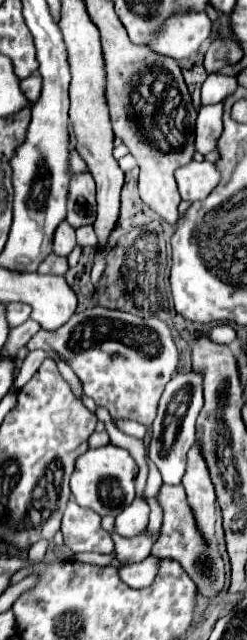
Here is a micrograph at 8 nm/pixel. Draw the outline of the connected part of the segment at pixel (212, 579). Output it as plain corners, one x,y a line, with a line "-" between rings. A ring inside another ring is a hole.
163,485
159,491
159,503
165,511
163,517
163,527
159,533
159,539
153,543
153,555
161,557
161,559
175,559
181,563
181,567
187,571
187,575
193,579
193,583
197,585
199,593
207,599
215,599
223,587
225,587
225,561
217,551
217,545
209,545
207,539
203,537
203,533
197,527
197,521
191,513
191,507
187,503
185,491
181,485
171,487
171,485

